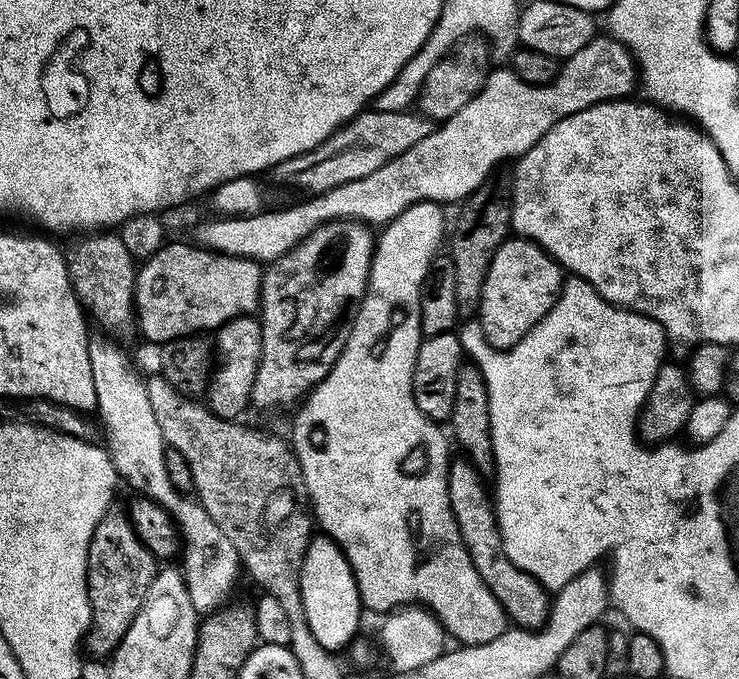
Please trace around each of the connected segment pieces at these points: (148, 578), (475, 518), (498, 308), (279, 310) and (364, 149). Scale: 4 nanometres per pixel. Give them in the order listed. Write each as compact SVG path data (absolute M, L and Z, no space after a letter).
M119 506L108 509L92 535L88 551L88 597L92 603L92 627L88 629L86 648L96 656L111 657L130 622L138 614L146 590L158 571L158 561L141 542L132 521Z
M453 459L448 465L448 493L462 542L467 548L480 577L488 589L498 598L505 615L522 629L537 630L548 621L551 607L549 591L541 586L532 575L514 566L504 550L504 540L500 536L499 521L496 518L493 497L484 489L485 477L467 459Z
M508 238L493 254L482 286L479 331L493 348L513 348L556 305L566 279L556 257L532 240Z
M333 220L320 224L297 248L292 248L286 255L280 255L277 260L269 261L261 275L261 301L258 309L261 320L258 331L260 365L250 397L253 409L291 409L301 397L328 377L337 356L344 352L353 322L356 321L357 312L368 290L369 268L376 241L371 232L371 227L364 221Z
M365 110L359 112L350 122L343 124L333 136L326 138L314 150L283 160L271 169L270 176L280 184L310 188L308 190L314 194L329 192L339 184L366 178L366 174L374 174L378 166L386 166L386 162L398 158L398 154L406 154L410 146L418 146L422 138L429 136L433 127L433 121L421 116L416 110Z

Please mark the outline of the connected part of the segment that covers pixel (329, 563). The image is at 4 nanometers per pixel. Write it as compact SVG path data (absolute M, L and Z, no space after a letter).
M313 535L312 541L308 544L300 571L300 593L302 606L306 610L306 622L310 622L310 630L314 630L314 638L318 638L318 642L324 649L336 654L339 653L339 648L347 649L357 639L356 631L360 628L360 612L362 613L360 591L346 554L329 536Z

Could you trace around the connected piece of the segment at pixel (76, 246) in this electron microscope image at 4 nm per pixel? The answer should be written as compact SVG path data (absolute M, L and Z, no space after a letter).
M96 230L73 240L76 241L65 247L63 253L72 290L80 303L91 315L93 312L102 323L108 324L109 333L117 334L133 327L138 264L122 238L112 230Z

